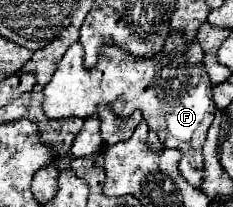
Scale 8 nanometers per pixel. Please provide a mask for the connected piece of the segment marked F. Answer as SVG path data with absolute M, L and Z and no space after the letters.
M173 30L161 48L161 54L155 54L153 58L135 58L127 50L107 44L101 46L97 66L93 68L83 66L83 46L81 42L75 42L59 60L43 94L47 118L87 118L97 114L99 104L113 106L113 110L125 118L139 108L149 130L157 130L161 144L181 150L183 160L179 160L179 172L189 184L199 188L203 178L201 150L217 110L211 98L211 82L203 68L203 50L197 40L185 42L185 36L179 30Z

